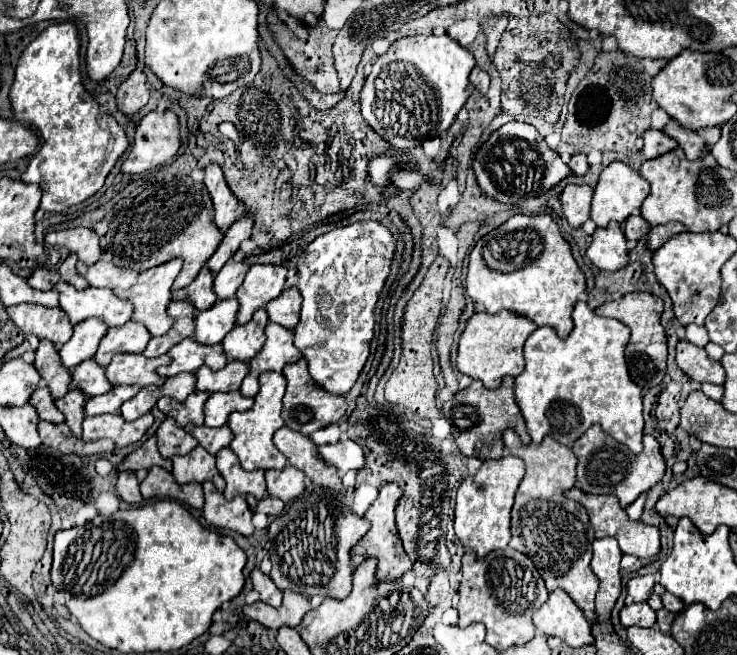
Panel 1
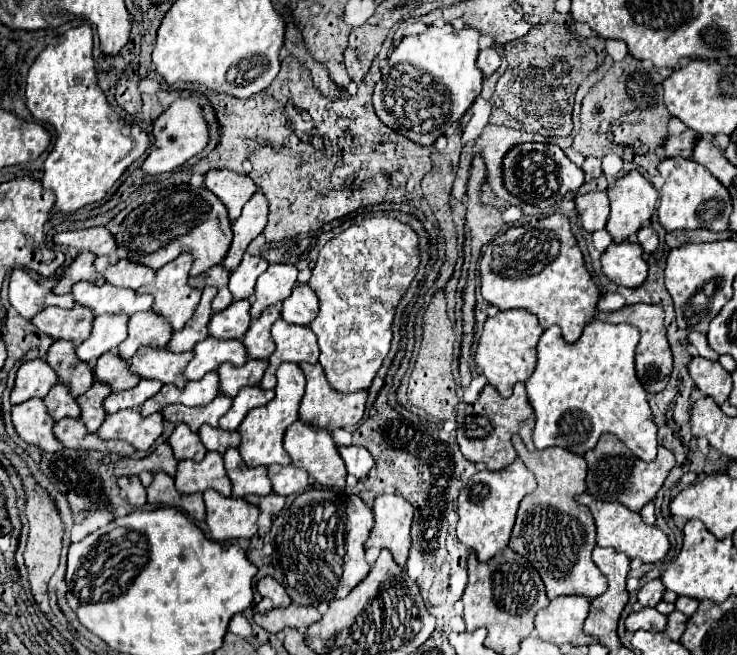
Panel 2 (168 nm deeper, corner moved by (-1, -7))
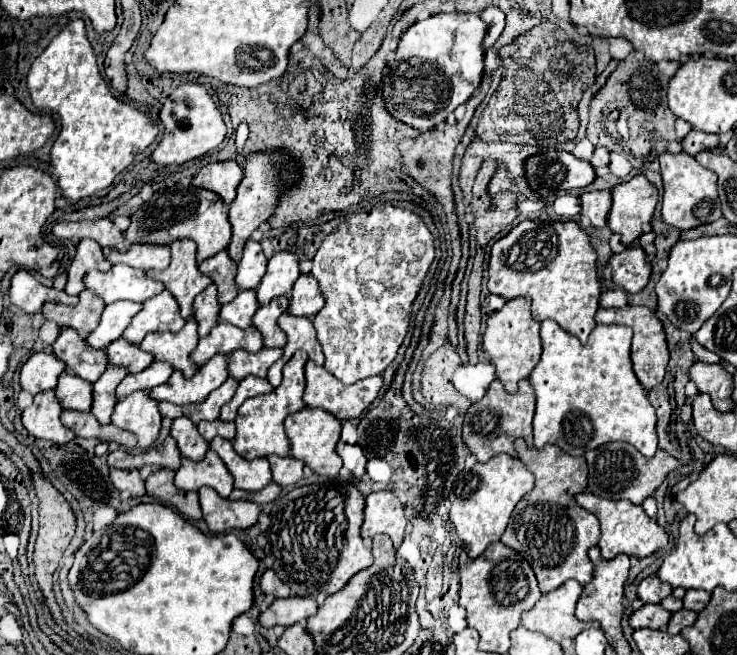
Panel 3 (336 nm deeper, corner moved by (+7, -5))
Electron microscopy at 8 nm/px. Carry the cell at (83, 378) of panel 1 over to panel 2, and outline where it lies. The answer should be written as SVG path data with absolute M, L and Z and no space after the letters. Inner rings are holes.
M107 352L97 360L93 374L95 374L95 380L107 384L111 388L111 392L129 390L139 384L139 378L133 378L133 374L129 374L127 362L121 360L113 352Z

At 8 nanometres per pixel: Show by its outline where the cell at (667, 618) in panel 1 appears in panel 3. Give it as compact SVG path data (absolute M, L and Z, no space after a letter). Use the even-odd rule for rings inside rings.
M683 608L683 610L679 610L679 612L675 612L675 614L671 616L671 620L669 620L669 624L667 624L667 630L669 630L671 634L679 634L685 626L693 624L695 620L697 620L697 612Z

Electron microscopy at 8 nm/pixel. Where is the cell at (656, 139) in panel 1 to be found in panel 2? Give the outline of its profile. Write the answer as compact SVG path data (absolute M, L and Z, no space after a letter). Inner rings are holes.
M685 130L679 136L667 136L663 142L665 148L665 158L673 158L673 156L683 156L683 158L691 158L691 150L693 150L693 138L697 138L697 134L693 130Z

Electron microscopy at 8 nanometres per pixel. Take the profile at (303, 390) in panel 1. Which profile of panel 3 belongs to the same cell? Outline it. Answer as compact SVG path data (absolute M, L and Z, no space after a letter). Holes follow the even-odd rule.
M311 360L305 366L305 376L307 376L307 388L305 388L305 394L303 394L305 404L311 406L311 408L323 408L323 410L331 412L333 416L337 416L339 420L357 418L377 398L381 386L383 386L381 376L371 376L371 378L359 380L359 382L347 386L347 384L339 382L331 372L327 372L323 366L317 366Z

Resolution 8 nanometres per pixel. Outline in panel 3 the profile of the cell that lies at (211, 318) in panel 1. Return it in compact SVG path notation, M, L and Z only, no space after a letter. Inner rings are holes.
M243 290L243 292L239 292L239 296L233 302L221 306L219 318L235 324L239 328L249 328L257 308L259 308L257 292L255 290Z

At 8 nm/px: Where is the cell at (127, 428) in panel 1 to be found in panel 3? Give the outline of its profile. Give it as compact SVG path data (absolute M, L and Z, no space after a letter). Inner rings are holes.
M137 390L117 402L111 424L137 434L137 446L145 450L157 440L161 430L161 414L157 404L159 402L151 398L147 390Z

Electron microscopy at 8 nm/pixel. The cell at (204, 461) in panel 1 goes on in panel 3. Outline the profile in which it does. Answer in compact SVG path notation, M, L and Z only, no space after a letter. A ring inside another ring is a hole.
M209 450L201 462L183 458L183 464L175 474L175 482L181 490L199 490L201 486L211 486L221 498L229 498L233 490L233 476L213 450Z

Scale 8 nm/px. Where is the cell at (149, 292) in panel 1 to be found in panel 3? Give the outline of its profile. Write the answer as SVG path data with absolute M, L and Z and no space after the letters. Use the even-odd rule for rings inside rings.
M189 238L175 240L171 244L171 264L163 272L151 272L149 276L161 280L169 292L173 292L179 302L181 316L193 314L193 300L203 292L213 280L199 272L197 266L197 244Z

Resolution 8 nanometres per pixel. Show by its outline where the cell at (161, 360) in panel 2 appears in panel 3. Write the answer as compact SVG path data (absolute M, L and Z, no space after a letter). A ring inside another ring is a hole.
M189 316L187 324L179 332L151 332L143 338L139 346L151 352L155 360L165 360L175 370L183 370L185 378L191 378L199 370L199 366L193 364L189 358L197 342L199 342L197 320L195 316Z

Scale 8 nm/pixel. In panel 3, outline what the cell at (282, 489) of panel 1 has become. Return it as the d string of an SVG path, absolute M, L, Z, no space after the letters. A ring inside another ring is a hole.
M269 456L267 458L271 464L271 472L273 472L273 482L277 482L279 486L293 486L303 478L303 462L301 460L293 460L293 456Z

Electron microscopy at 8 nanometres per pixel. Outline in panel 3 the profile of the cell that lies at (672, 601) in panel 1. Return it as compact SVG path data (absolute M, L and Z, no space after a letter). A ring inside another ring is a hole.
M689 590L683 598L683 604L685 608L691 608L695 612L701 612L711 600L711 594L709 592L701 592L701 590Z

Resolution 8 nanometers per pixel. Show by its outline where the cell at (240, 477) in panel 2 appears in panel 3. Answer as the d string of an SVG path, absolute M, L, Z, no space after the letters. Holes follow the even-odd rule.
M221 436L211 440L211 450L219 454L219 458L233 474L235 488L247 490L247 492L259 492L261 488L265 488L265 484L271 482L271 470L269 470L267 458L245 460L233 450L233 444Z

